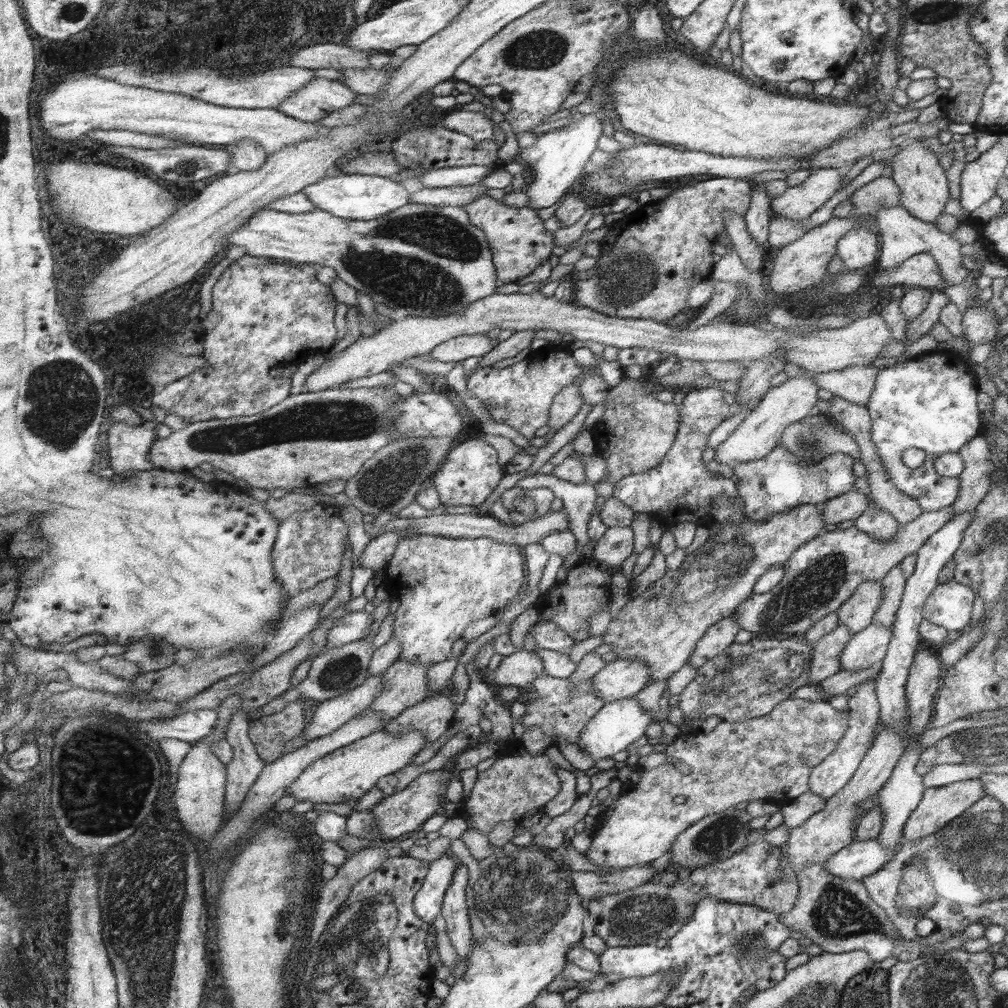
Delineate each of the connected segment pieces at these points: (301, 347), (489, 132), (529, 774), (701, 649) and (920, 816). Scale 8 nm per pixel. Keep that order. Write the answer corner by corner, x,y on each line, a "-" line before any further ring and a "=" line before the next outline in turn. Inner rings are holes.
249,254
243,255
240,260
235,261
236,264
231,264
224,274
218,279
218,282
214,285
211,297
211,309
207,312
207,315
201,320
201,332
197,334
200,340
204,342
204,350
201,355
204,359
208,359
208,366
206,368
200,368
195,370
189,375
184,373
176,381
167,384
162,388
158,388
152,398
151,408
153,406
159,406
164,408
167,414
175,414
184,418
185,421
200,422
200,421
212,421
214,419
229,419
232,417
247,417
254,416
256,414
264,413
265,410
271,409
279,402
282,402
287,396
290,396
290,389
286,391
278,390
282,384
278,377
274,378
270,376
270,369
274,367
284,366
285,364
298,364
304,361
311,354
323,353
325,354
336,342
336,326
334,326
334,310
336,310
336,300
334,296
330,294
330,288
322,282
316,280
316,270
312,268
312,265
300,264
300,268
294,268
294,266
286,264
276,264
276,259
271,258
270,264
268,264
268,257
264,256
250,256
=
451,110
447,116
442,118
442,124
454,132
460,132
470,137
475,142
492,141
495,138
494,122
484,113
472,113
466,110
456,112
=
508,748
506,752
496,757
494,764
487,770
478,772
473,790
467,798
462,799
462,808
456,816
462,817
467,824
467,830
472,829
484,833
486,837
492,828
506,820
514,820
524,816
528,810
542,808
560,792
560,778
556,776
558,766
548,758
546,751
532,754
=
734,616
726,617
724,621
712,626
696,646
696,652
689,658
691,666
702,666
705,662
713,660
725,652
730,645
735,643
735,636
740,631
=
979,779
963,780
950,783
946,786
927,788
924,791
922,800
912,811
906,824
904,824
904,840
916,841
937,833
938,830
944,829
951,820
954,820
959,814
966,812
970,806
984,796
983,784

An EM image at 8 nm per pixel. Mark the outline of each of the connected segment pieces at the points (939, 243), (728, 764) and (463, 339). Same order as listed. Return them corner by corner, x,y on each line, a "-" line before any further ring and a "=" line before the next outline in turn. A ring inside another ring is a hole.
902,205
900,206
880,206
876,213
871,216
877,222
877,232
881,236
880,243
880,266
884,269
895,269
901,265
907,258
915,254
932,254
941,270
943,284
946,287
960,284
971,276
971,272
964,267
962,255
960,253
960,244
951,234
940,232
934,223
926,223
910,215
=
800,698
788,699
782,702
772,712
765,714
763,717
749,718
748,720
741,720
740,722
721,721
717,727
708,734
705,734
700,730
683,728
682,733
676,737
676,740
671,744
667,744
665,753
672,758
676,758
676,760
680,762
684,762
684,764
688,764
691,768
690,774
683,774
679,769
674,767
672,763
668,763
668,761
650,770
645,771
642,769
642,776
638,783
629,783
625,785
626,795
620,795
614,805
614,809
612,808
612,814
604,818
604,821
592,830
592,844
590,844
590,847
586,850
586,854
583,855
586,856
592,864
608,866
612,869
630,868
631,866
636,866
638,864
646,864
647,862
652,862
656,858
660,858
664,852
668,852
674,846
674,842
677,841
677,838
684,833
689,826
697,824
697,822
701,821
704,817
724,812
726,809
730,809
731,807
735,807
736,804
740,804
740,802
763,800
781,804
788,802
793,798
798,798
801,794
809,791
809,778
812,776
813,768
820,765
826,757
829,757
830,754
837,749
841,738
848,728
849,714
847,712
835,710
828,701
816,700
816,702
812,702
810,700
800,700
-
800,756
807,756
808,762
802,763
802,761
800,761
=
486,334
462,335
441,342
433,348
429,356
443,363
457,363
472,357
481,359
498,343
497,338
490,339

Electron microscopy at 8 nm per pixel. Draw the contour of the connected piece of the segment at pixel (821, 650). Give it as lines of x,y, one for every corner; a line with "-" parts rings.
839,625
813,645
808,685
817,685
825,678
843,670
840,655
850,642
850,638
852,638
850,629
844,625

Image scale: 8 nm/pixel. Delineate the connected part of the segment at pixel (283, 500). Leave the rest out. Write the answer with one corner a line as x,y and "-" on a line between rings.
316,485
310,486
309,489
314,492
314,495
310,495
310,493
289,492
278,499
270,497
265,501
265,506
268,507
270,514
273,514
277,522
281,524
283,520
286,520
292,514
301,510
308,510
318,504
316,498
320,496
320,493
316,490

